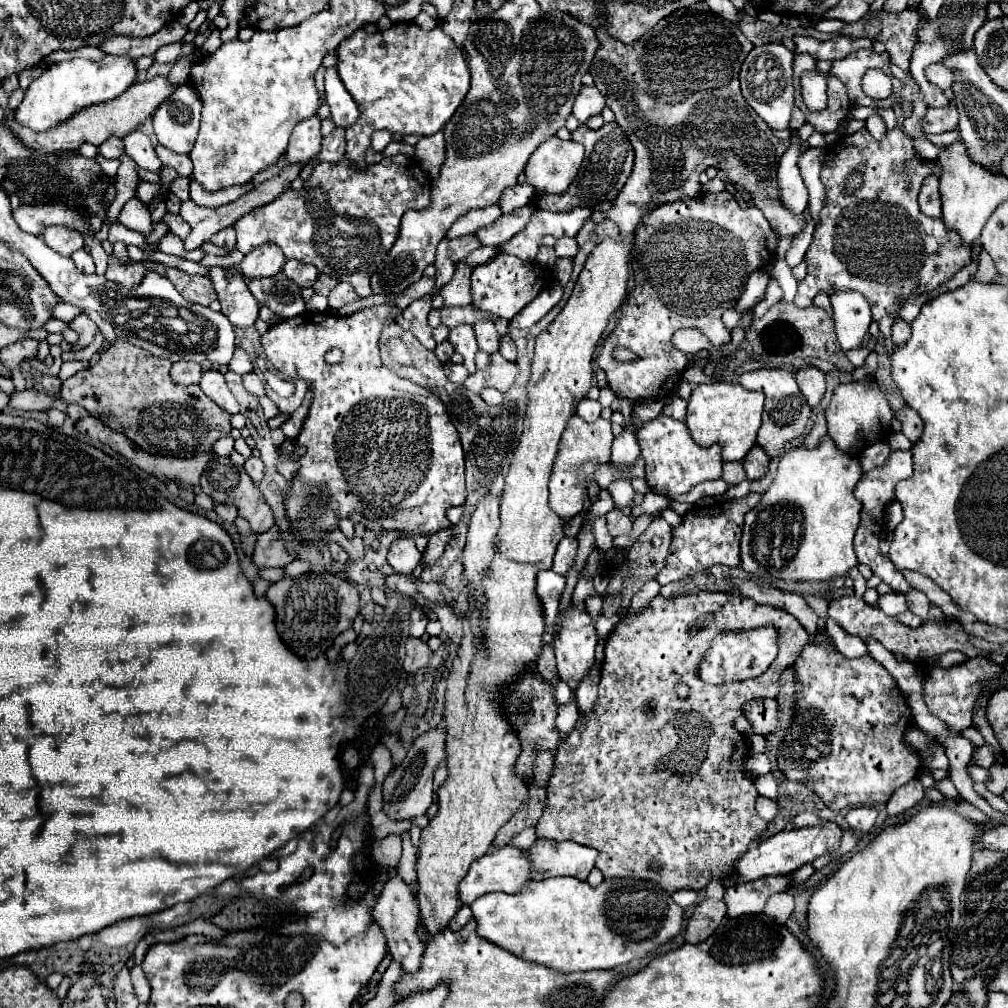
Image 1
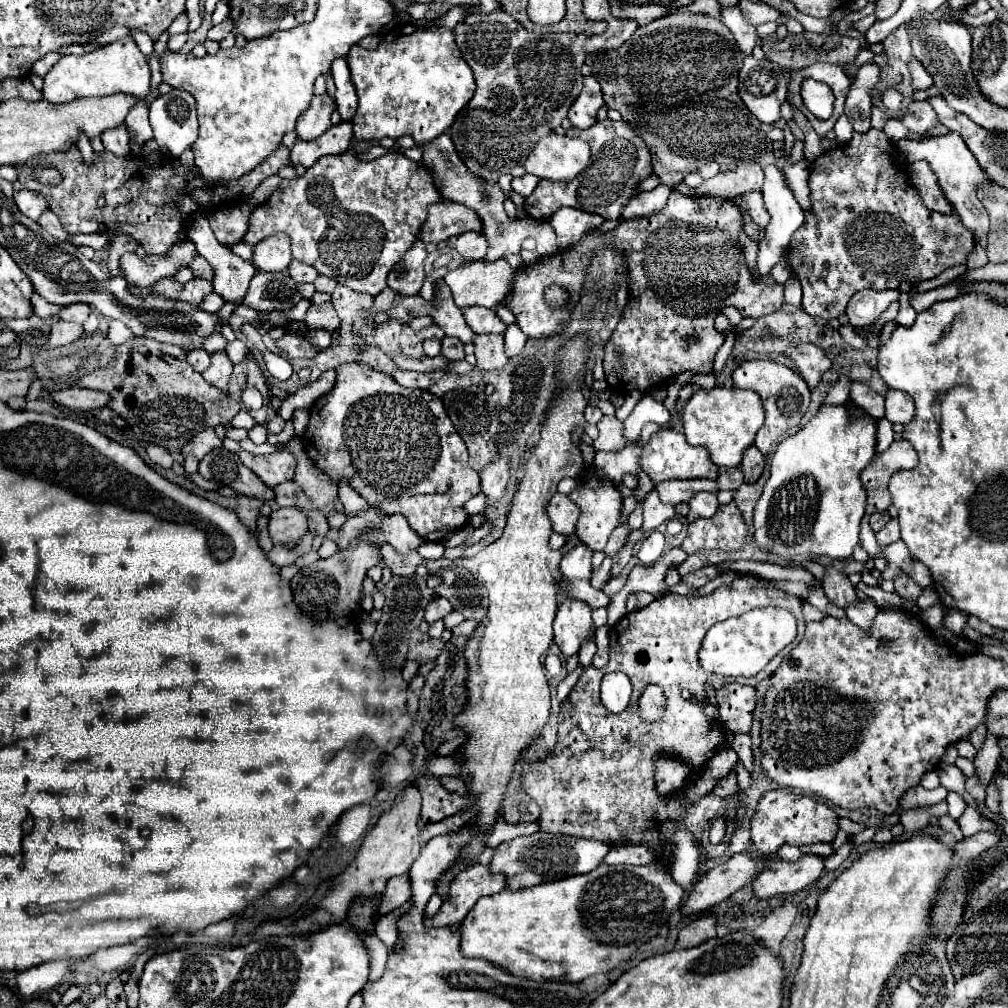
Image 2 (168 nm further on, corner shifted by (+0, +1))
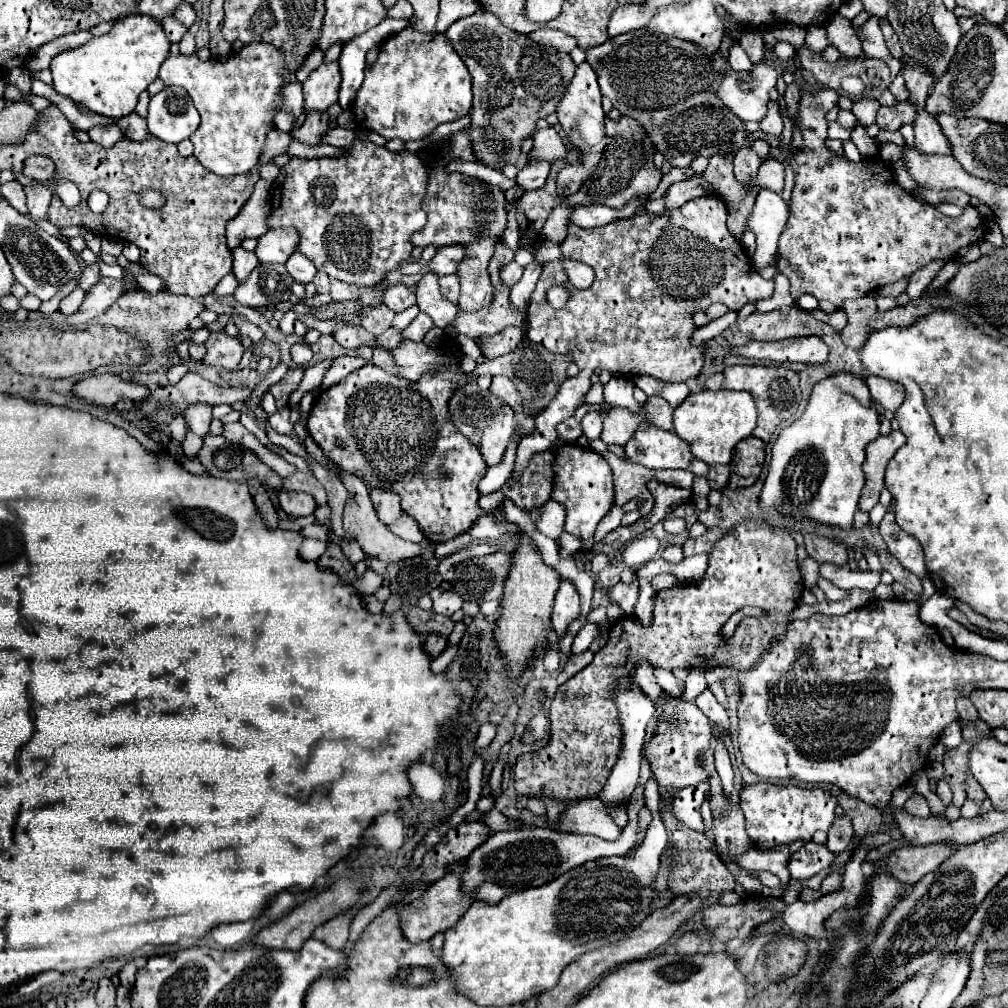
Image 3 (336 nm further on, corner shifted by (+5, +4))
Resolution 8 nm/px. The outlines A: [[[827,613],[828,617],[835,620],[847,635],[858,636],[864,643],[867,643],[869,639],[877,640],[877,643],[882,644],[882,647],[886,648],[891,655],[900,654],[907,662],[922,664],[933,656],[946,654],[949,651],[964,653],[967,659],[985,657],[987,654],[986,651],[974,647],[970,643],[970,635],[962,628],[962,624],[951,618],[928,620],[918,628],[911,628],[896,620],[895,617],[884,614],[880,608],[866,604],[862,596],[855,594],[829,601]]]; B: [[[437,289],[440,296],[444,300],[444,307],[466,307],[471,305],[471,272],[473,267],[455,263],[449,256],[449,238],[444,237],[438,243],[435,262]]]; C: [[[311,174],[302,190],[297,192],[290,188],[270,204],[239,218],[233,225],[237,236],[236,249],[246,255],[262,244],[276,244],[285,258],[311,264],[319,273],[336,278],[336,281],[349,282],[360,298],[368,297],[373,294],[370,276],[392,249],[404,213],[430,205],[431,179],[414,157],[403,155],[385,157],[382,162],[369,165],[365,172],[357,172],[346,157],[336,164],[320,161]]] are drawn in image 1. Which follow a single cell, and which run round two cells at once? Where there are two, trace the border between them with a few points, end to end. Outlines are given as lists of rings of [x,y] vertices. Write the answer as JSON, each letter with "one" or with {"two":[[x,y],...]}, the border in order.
{"A":"one","B":{"two":[[455,263],[455,269],[451,278],[438,290]]},"C":"one"}

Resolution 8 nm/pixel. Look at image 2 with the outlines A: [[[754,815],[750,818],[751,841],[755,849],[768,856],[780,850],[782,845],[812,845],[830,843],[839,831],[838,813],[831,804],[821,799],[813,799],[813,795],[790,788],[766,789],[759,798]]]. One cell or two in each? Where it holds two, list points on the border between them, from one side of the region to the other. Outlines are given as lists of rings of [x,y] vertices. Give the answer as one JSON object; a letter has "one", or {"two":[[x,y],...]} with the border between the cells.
{"A":"one"}

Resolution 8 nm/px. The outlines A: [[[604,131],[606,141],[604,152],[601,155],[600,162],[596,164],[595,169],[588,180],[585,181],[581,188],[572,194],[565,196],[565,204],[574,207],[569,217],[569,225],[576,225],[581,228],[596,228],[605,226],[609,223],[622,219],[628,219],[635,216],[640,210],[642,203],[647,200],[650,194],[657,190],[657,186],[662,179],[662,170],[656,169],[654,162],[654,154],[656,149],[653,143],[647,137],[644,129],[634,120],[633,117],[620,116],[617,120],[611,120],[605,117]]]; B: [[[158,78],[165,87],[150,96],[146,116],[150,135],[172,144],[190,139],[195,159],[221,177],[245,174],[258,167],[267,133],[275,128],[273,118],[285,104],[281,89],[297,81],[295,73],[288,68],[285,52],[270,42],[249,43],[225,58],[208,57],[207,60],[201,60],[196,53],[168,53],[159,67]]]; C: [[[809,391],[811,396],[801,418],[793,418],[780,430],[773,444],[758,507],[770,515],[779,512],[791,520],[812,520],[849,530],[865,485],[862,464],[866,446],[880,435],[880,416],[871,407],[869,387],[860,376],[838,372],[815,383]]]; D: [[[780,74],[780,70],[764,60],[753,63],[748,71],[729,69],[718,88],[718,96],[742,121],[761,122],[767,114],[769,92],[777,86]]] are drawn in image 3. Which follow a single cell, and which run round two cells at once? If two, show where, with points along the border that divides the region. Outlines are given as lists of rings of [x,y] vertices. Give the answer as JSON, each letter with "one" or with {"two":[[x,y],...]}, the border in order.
{"A":{"two":[[647,197],[640,195],[621,208],[601,203],[574,207]]},"B":{"two":[[165,87],[167,85],[181,86],[198,111],[199,122],[190,138]]},"C":"one","D":"one"}

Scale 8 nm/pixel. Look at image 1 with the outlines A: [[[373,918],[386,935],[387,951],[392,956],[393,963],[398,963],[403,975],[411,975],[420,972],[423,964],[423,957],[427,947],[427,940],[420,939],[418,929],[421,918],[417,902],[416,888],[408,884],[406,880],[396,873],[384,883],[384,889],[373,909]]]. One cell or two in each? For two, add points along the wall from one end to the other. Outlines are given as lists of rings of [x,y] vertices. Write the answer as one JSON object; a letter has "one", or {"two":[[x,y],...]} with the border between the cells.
{"A":"one"}

